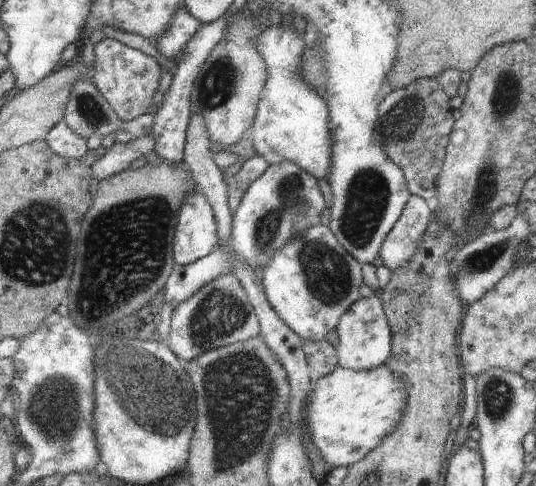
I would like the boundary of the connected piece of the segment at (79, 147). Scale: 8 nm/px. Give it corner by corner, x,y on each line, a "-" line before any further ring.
65,121
58,123
45,141
52,147
54,153
65,159
82,159
90,150
86,145
86,139
76,135

